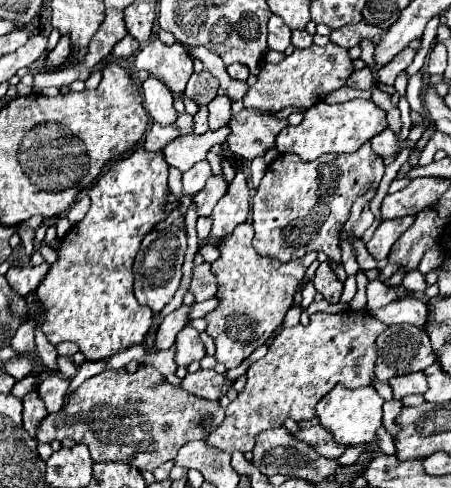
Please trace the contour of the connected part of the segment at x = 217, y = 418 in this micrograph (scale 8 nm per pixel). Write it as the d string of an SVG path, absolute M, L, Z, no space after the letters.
M143 366L129 374L105 370L85 380L69 398L67 408L49 414L37 432L37 442L73 438L85 444L95 462L125 462L137 470L153 472L159 464L175 459L179 448L191 440L205 440L225 418L219 402L193 396L161 382L159 370Z

